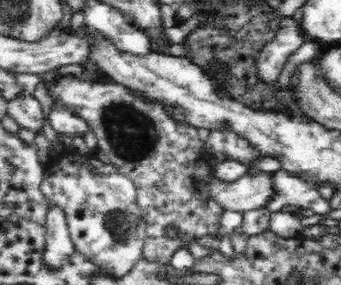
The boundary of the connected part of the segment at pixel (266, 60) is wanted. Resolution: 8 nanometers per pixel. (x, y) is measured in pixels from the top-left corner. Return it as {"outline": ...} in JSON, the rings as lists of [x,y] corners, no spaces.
{"outline":[[[292,16],[282,17],[270,40],[263,45],[259,56],[259,72],[262,78],[271,82],[277,78],[289,56],[307,40],[302,24]]]}

